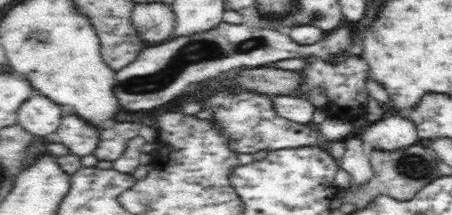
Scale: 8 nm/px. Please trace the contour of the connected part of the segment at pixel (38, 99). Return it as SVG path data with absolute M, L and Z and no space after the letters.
M46 95L28 97L17 110L17 124L34 136L46 136L61 123L64 112Z

